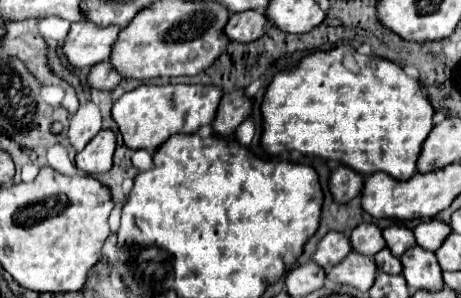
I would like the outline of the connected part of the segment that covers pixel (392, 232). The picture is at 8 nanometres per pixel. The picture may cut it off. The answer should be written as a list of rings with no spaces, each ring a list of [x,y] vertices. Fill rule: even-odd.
[[[392,224],[392,226],[384,228],[382,234],[386,240],[386,246],[390,248],[390,252],[394,256],[402,256],[408,248],[412,248],[416,244],[412,230],[408,230],[406,226],[400,226],[400,224]]]

